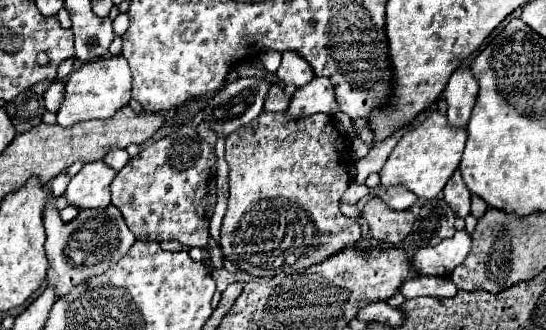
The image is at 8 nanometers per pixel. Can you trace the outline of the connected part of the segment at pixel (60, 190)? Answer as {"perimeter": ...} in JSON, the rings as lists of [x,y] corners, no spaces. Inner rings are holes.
{"perimeter":[[[76,162],[76,164],[72,164],[68,170],[64,170],[62,174],[58,174],[52,182],[50,182],[50,188],[52,188],[52,194],[58,198],[58,196],[62,196],[64,192],[66,192],[66,186],[68,186],[68,182],[72,180],[72,176],[82,168],[84,164],[82,162]]]}

